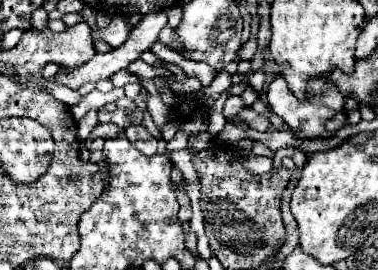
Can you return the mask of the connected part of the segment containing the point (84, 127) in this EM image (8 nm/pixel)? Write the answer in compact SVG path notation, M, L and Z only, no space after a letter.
M89 110L89 112L79 120L79 124L77 124L77 128L79 128L79 140L85 142L87 136L91 134L91 130L93 130L95 126L97 126L97 110Z

